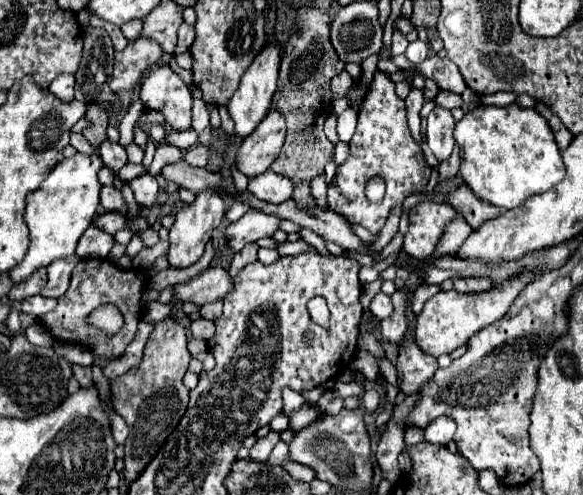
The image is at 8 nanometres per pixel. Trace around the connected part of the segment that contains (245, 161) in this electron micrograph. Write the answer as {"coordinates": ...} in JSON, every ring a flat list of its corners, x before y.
{"coordinates":[[269,111,263,123,243,139,237,151,237,169,247,177,253,179,267,171,277,159,285,139,285,119,277,115,277,111]]}

